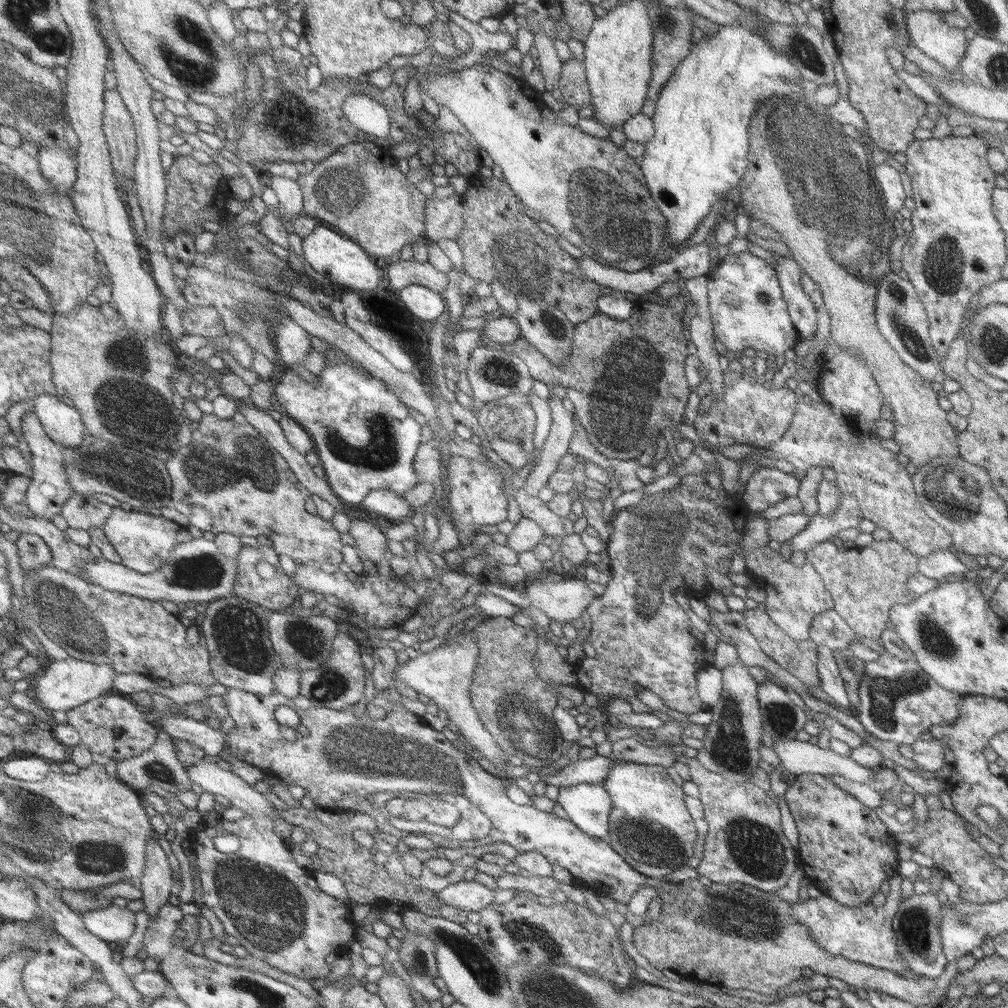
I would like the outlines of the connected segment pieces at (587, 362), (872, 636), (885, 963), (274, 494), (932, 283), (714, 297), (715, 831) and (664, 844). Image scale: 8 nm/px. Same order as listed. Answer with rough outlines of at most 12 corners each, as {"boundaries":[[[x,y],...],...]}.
{"boundaries":[[[686,299],[597,312],[566,365],[506,346],[562,386],[590,444],[643,457],[682,423]],[[892,538],[805,553],[867,643],[910,603],[920,557]],[[902,877],[880,908],[821,895],[792,905],[833,956],[909,969],[894,935]],[[242,412],[168,461],[202,531],[345,562],[342,533]],[[977,135],[905,150],[899,270],[941,362],[1002,280],[996,173]],[[728,254],[707,277],[727,351],[801,339],[772,265]],[[703,768],[708,823],[696,870],[713,883],[784,890],[799,866],[778,803]],[[616,762],[606,840],[650,878],[697,829],[666,767]]]}

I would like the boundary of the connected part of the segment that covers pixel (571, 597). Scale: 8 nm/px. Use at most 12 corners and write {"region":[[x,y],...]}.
{"region":[[570,575],[539,578],[518,589],[485,579],[482,592],[519,608],[538,608],[562,625],[581,618],[596,598]]}

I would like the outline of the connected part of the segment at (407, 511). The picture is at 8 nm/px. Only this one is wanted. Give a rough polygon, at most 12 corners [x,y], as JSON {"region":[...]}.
{"region":[[373,491],[363,505],[393,523],[415,513],[404,495]]}

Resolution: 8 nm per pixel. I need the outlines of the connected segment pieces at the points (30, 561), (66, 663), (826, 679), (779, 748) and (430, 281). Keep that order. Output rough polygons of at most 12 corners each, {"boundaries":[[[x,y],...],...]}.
{"boundaries":[[[21,532],[15,543],[26,571],[56,562],[38,534]],[[52,660],[33,696],[69,712],[104,696],[112,665]],[[818,645],[821,692],[839,708],[850,702],[833,650]],[[780,740],[773,750],[795,776],[840,775],[872,784],[876,769],[810,742]],[[416,259],[390,264],[398,290],[420,284],[444,294],[449,276]]]}

